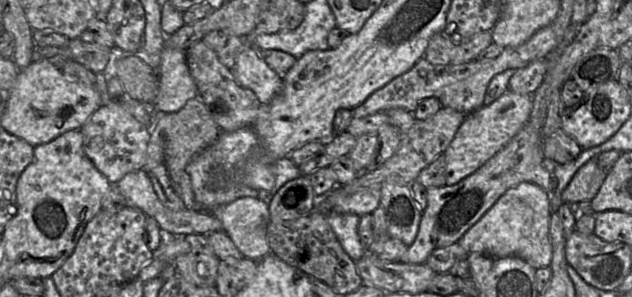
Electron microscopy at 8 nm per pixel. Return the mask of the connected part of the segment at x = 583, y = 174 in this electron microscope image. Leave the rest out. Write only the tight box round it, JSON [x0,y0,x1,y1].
[562,158,607,204]

